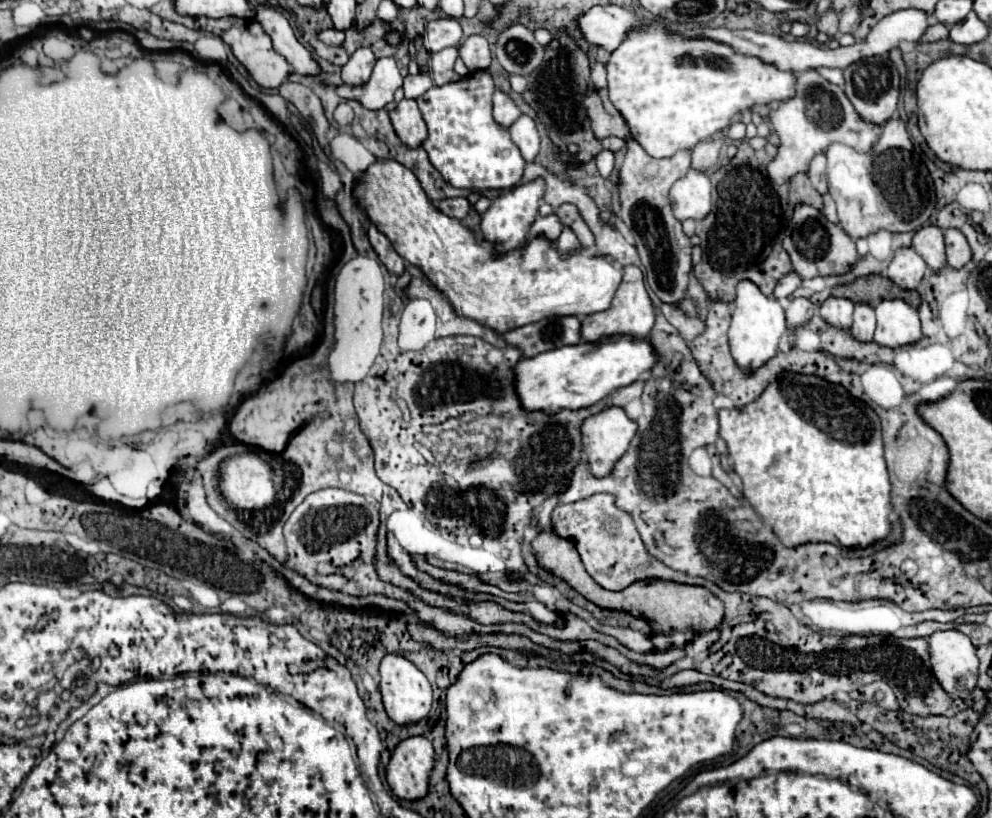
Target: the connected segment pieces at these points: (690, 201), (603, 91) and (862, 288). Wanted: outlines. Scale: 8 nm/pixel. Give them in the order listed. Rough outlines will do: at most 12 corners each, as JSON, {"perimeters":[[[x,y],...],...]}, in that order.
{"perimeters":[[[689,168],[671,186],[677,220],[709,214],[711,182]],[[595,64],[591,70],[591,82],[601,96],[605,110],[617,114],[607,94],[607,68]],[[879,274],[861,276],[851,284],[833,286],[831,294],[853,302],[901,298],[921,302],[917,290],[899,288]]]}

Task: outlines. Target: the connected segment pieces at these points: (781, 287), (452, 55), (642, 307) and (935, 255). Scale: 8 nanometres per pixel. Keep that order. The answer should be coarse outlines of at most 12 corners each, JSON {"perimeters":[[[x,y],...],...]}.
{"perimeters":[[[797,272],[777,282],[773,296],[785,300],[801,284]],[[457,48],[431,54],[437,86],[461,80],[453,72]],[[625,266],[605,312],[585,316],[581,336],[649,336],[655,310],[641,268]],[[919,228],[913,248],[933,272],[947,264],[943,230]]]}

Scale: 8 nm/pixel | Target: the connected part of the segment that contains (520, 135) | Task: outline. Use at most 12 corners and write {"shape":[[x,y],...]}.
{"shape":[[521,114],[509,126],[511,140],[531,162],[539,152],[533,118]]}

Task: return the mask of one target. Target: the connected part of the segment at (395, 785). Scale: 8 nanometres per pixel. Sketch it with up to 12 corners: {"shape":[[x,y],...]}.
{"shape":[[425,736],[401,740],[385,766],[403,800],[427,794],[433,746]]}

